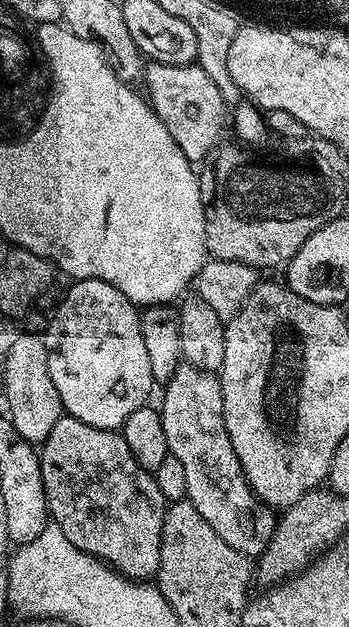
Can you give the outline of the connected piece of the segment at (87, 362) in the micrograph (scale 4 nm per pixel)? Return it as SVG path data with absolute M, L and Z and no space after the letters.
M78 280L70 283L70 288L66 290L65 297L61 300L61 305L54 311L51 316L51 333L53 337L48 337L49 345L49 369L51 370L51 382L55 382L55 390L59 390L61 407L68 415L79 418L79 422L87 422L87 426L96 428L120 429L121 425L135 414L135 410L146 407L149 391L155 387L155 381L151 374L151 358L147 358L147 345L143 342L143 330L141 329L141 312L138 305L131 303L126 296L119 294L115 286L111 286L102 280Z

